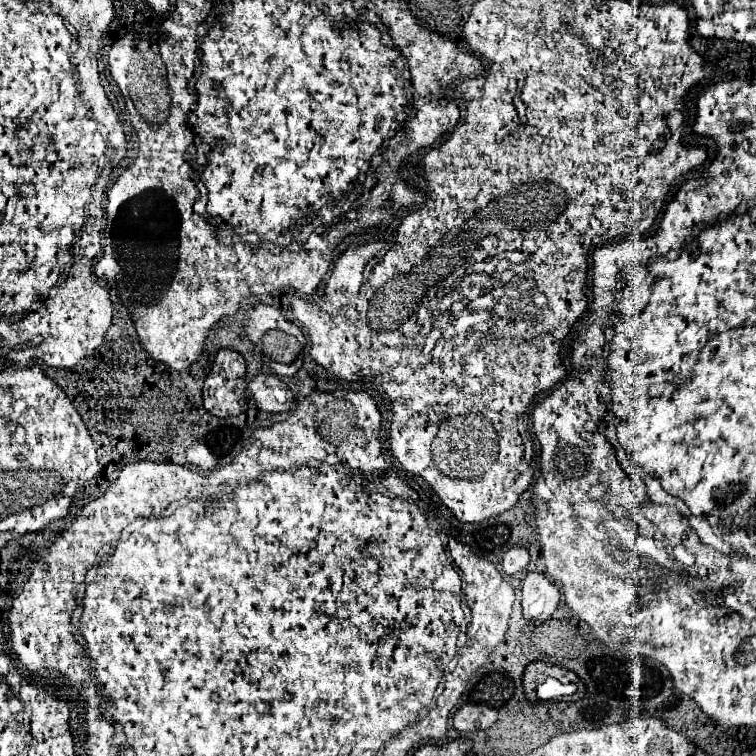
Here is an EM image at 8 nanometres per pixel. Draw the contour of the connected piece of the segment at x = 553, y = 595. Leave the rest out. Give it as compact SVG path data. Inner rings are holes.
M527 573L521 587L521 609L529 623L547 621L559 605L559 587L549 583L541 573Z

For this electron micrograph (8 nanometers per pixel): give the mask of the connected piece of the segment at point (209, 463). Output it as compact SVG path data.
M193 443L189 449L187 449L187 459L193 463L193 465L197 465L197 467L201 467L201 469L213 469L215 465L217 465L217 457L207 449L207 445L203 445L203 443Z

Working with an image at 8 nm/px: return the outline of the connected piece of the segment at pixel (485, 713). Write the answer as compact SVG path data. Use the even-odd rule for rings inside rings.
M465 703L455 715L453 725L461 733L471 733L476 730L486 730L497 721L497 711L491 705Z

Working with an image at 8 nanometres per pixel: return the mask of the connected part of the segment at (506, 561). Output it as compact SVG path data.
M513 547L503 555L503 571L507 575L515 575L519 571L523 571L529 563L529 553L525 547Z

